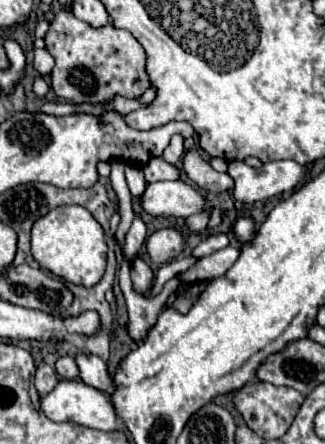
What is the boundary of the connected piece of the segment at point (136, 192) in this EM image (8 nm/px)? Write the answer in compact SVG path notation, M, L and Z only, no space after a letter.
M128 165L128 167L126 167L126 181L128 181L128 187L130 187L132 197L134 197L134 199L140 199L140 195L144 193L144 189L146 189L146 185L148 185L146 179L144 179L142 169Z

